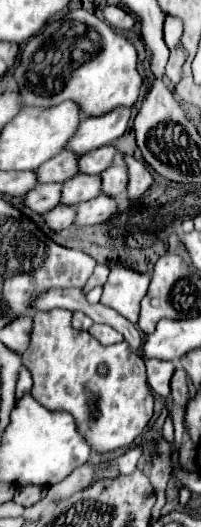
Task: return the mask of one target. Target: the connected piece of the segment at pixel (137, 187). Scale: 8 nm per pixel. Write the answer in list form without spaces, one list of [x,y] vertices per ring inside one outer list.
[[[126,156],[124,158],[126,160],[126,164],[128,164],[128,170],[130,170],[130,182],[128,182],[128,198],[140,198],[152,184],[154,184],[154,180],[152,180],[152,174],[150,174],[150,170],[142,164],[142,162],[138,162],[138,160],[134,160],[132,156]]]

